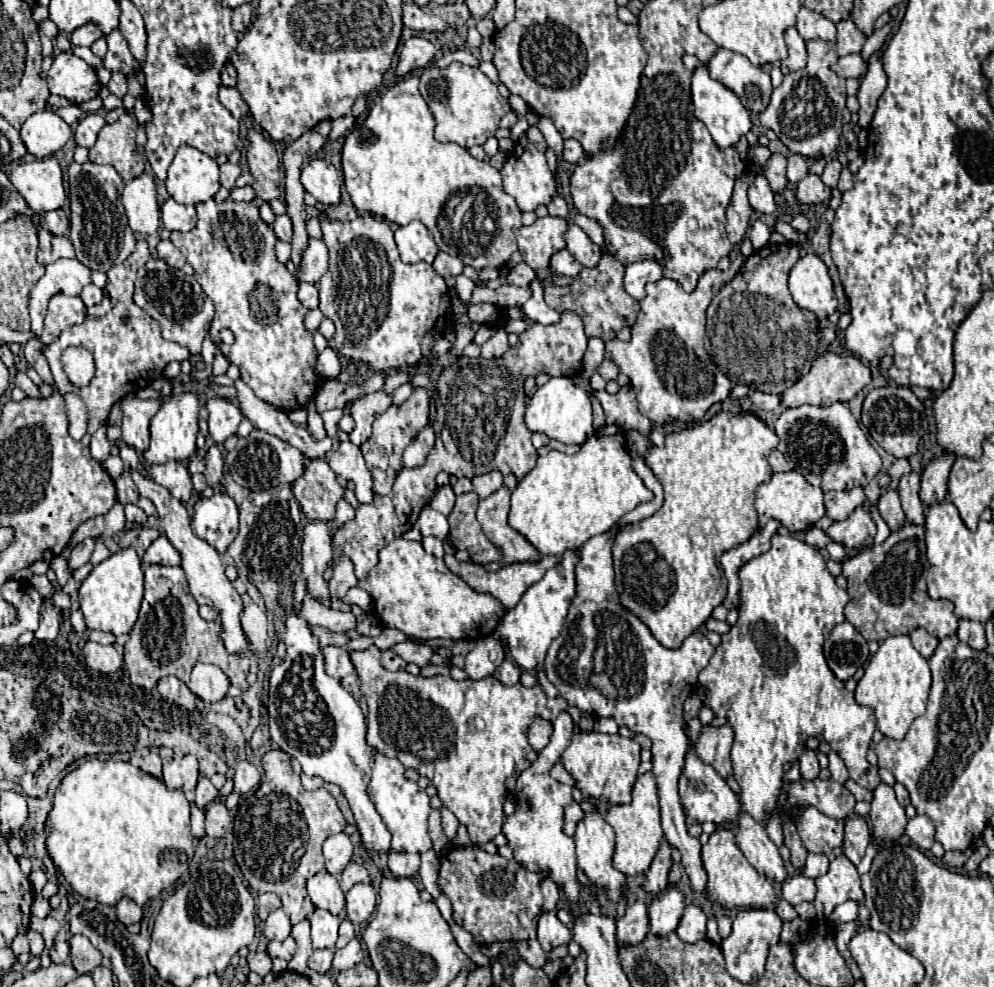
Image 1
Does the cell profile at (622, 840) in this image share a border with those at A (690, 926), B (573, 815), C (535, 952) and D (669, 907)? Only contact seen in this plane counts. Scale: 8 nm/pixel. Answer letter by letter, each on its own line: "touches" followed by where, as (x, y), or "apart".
A: apart
B: apart
C: apart
D: apart

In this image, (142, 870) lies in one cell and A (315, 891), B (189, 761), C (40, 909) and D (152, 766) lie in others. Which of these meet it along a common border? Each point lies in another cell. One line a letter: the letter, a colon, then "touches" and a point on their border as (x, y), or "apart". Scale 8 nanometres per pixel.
A: apart
B: touches (173, 789)
C: apart
D: touches (149, 773)

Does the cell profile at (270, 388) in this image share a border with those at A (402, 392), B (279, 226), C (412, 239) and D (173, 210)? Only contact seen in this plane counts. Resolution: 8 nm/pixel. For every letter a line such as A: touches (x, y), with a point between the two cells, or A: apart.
A: apart
B: touches (274, 233)
C: apart
D: touches (193, 227)

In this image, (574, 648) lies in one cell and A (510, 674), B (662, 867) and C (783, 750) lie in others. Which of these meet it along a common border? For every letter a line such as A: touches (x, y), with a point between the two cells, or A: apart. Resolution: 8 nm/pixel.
A: apart
B: touches (668, 841)
C: touches (705, 666)

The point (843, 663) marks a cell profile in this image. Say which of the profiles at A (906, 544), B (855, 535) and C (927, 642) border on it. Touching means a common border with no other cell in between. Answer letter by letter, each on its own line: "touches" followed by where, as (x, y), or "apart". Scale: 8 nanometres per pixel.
A: touches (856, 629)
B: apart
C: apart

